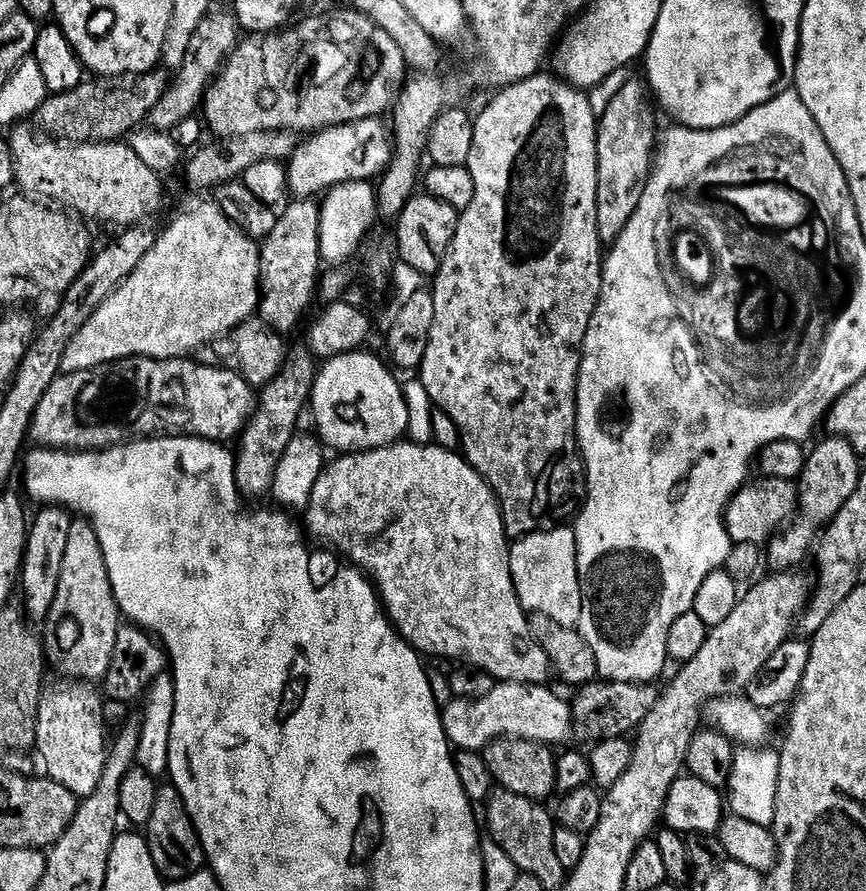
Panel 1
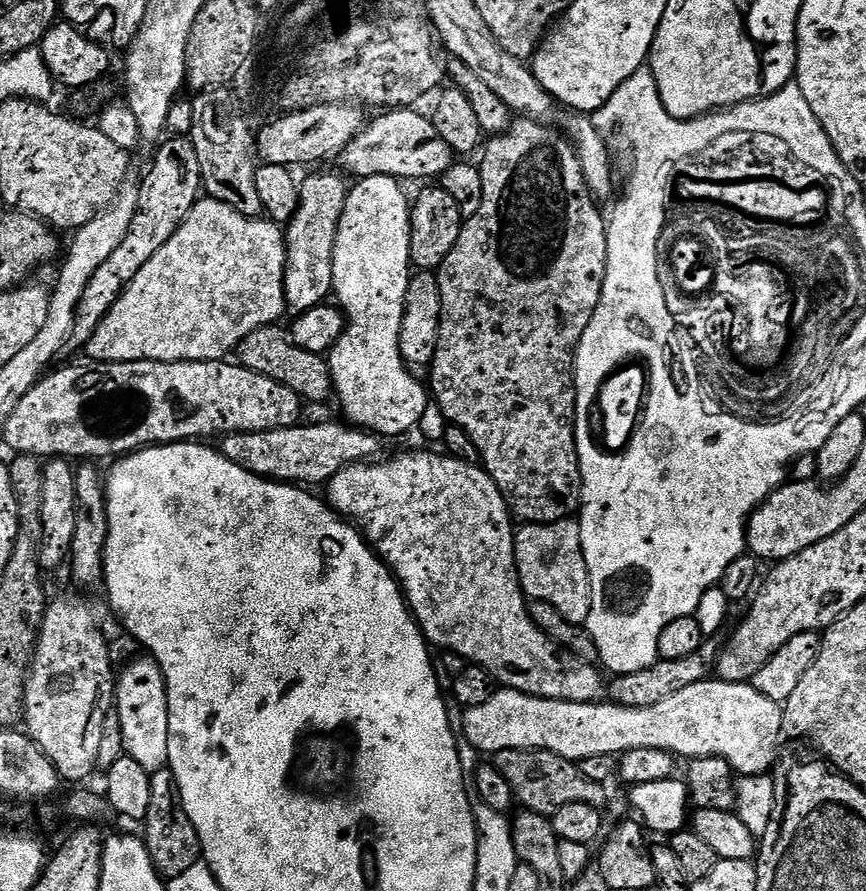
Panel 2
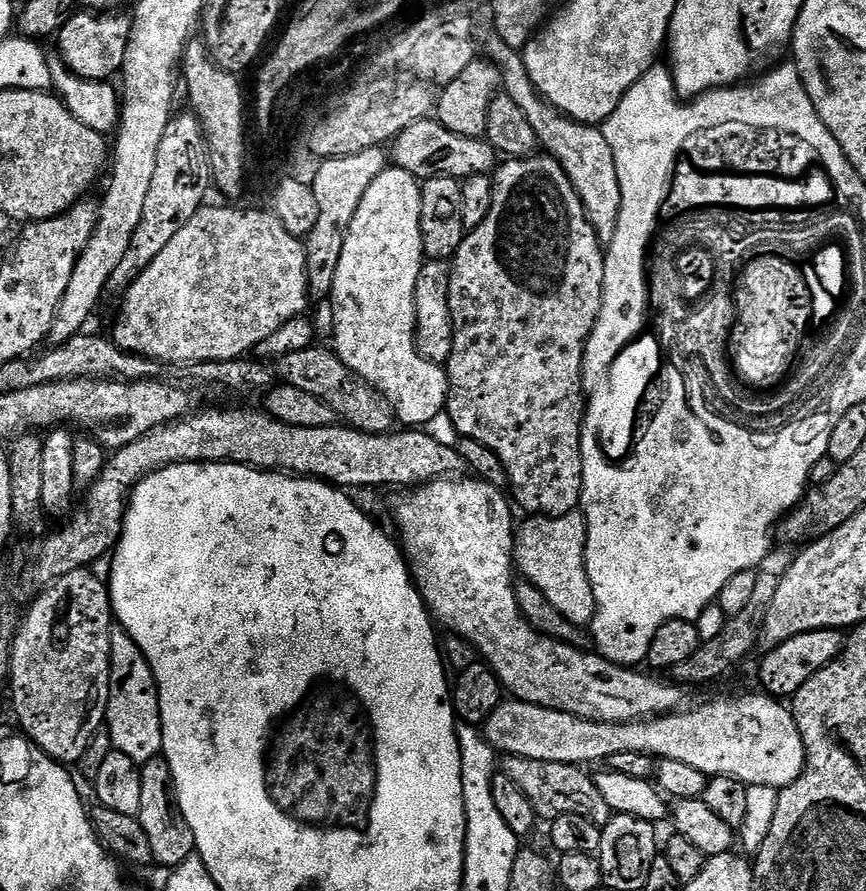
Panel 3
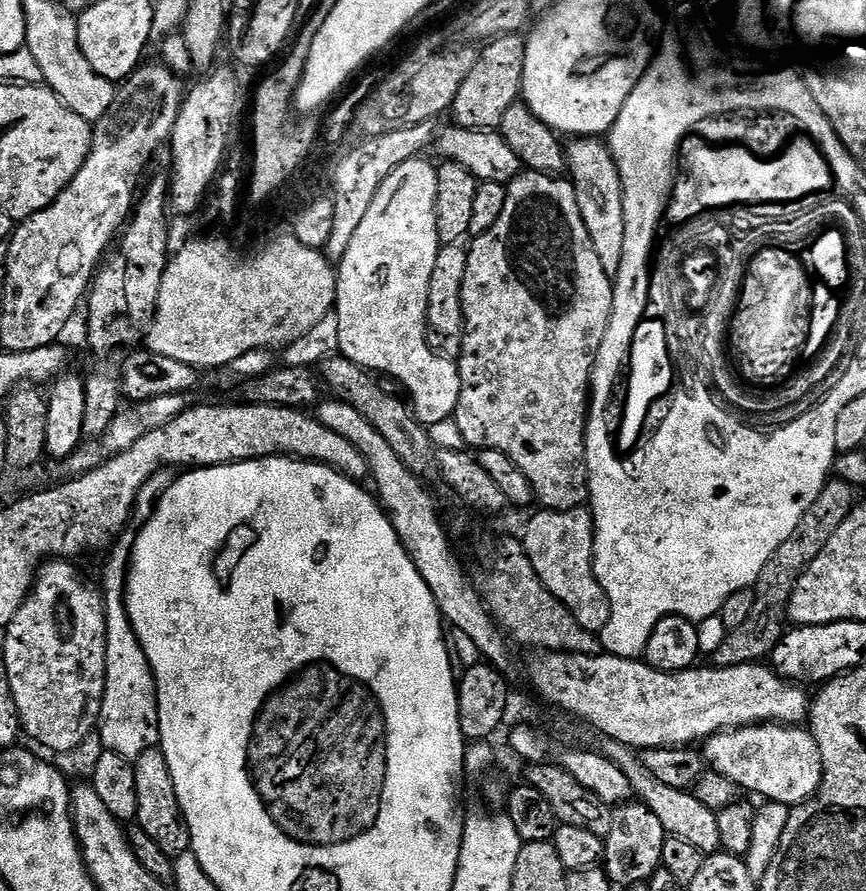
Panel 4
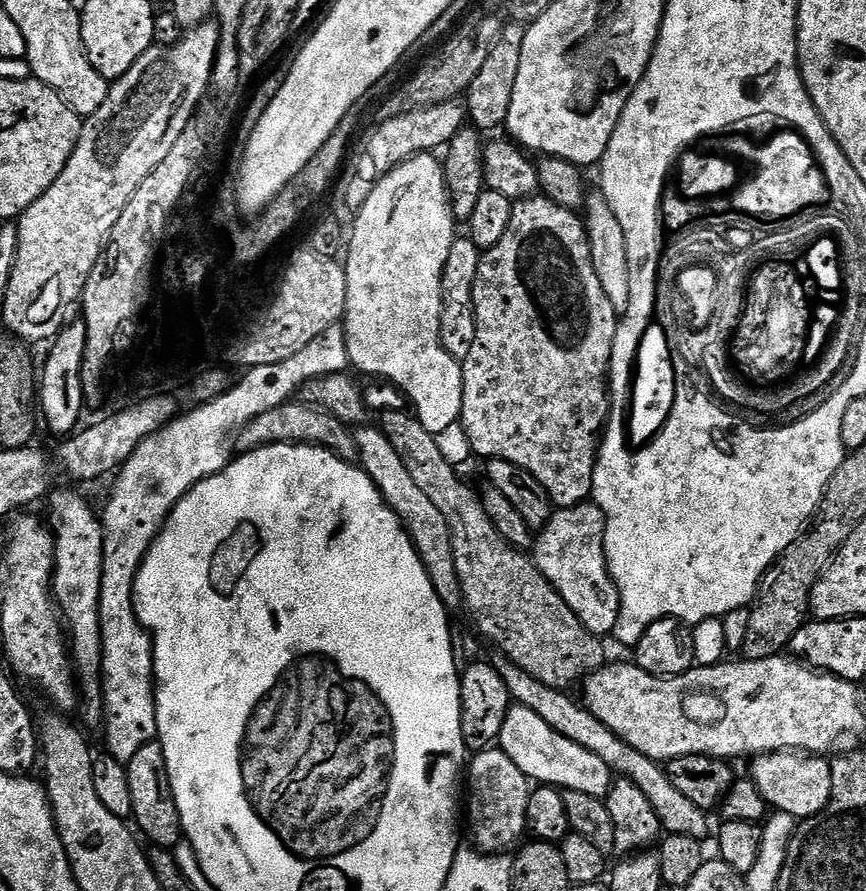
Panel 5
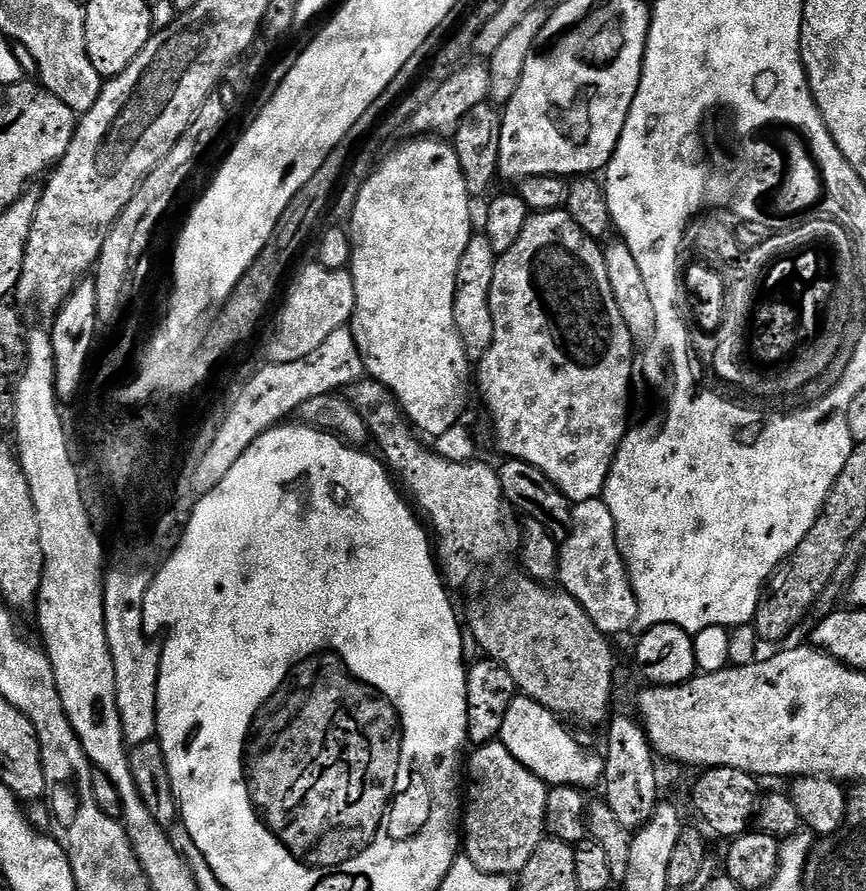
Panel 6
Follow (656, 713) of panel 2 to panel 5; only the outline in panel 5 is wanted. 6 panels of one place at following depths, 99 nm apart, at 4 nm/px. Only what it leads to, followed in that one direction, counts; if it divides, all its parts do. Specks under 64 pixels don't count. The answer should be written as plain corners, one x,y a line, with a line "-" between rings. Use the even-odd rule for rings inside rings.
770,752
751,761
750,778
767,803
778,812
796,817
797,821
821,815
832,800
832,765
816,754

